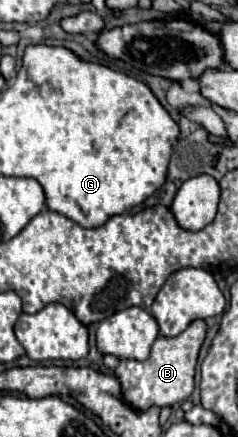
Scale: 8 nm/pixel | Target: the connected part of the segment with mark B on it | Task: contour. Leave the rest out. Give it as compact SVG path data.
M193 320L187 330L183 330L179 336L167 338L159 336L153 342L151 354L147 360L121 360L115 368L115 376L121 382L123 396L133 408L149 408L149 406L175 406L179 402L185 402L193 388L195 388L195 366L197 356L201 350L201 344L207 336L207 324L205 320Z

